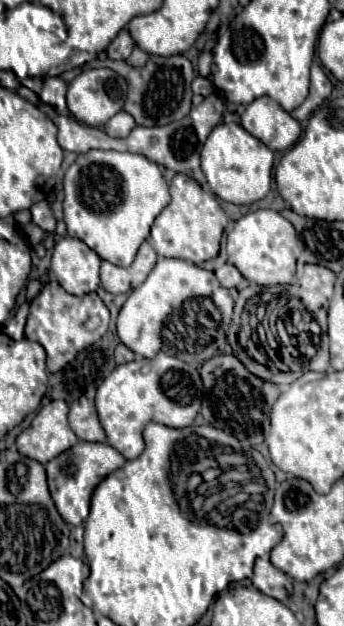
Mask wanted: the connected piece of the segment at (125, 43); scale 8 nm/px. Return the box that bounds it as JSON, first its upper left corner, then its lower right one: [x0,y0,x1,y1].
[106,29,134,59]

